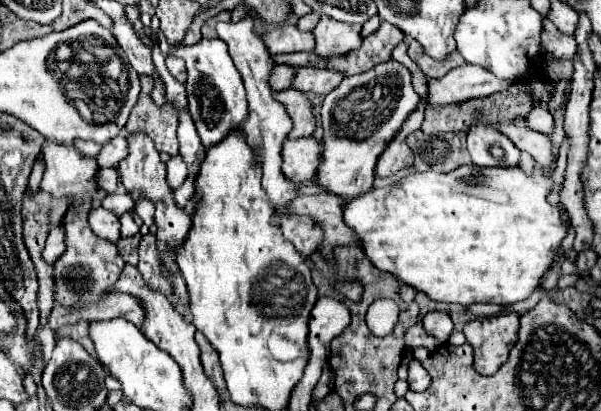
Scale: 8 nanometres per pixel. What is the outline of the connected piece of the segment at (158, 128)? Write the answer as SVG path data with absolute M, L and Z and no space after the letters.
M141 75L141 95L137 105L131 111L131 117L127 121L127 131L129 133L145 133L147 137L153 139L157 151L165 151L167 155L173 155L179 151L179 141L177 141L177 111L167 103L165 107L157 107L153 99L149 97L155 81L147 75Z

